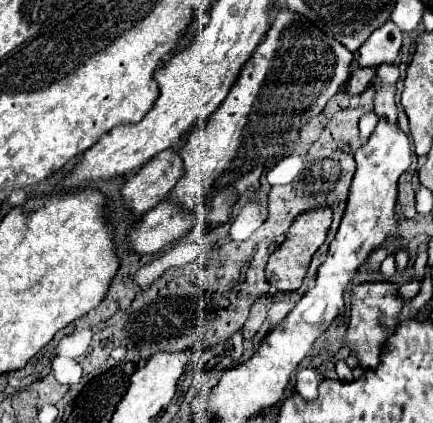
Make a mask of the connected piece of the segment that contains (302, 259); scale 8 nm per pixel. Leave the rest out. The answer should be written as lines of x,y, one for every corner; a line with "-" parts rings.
329,206
325,208
317,208
317,210
309,210
305,214
301,214
293,226
287,232
285,242
269,256
269,264
267,264
267,274
269,274
269,282
279,290
279,292
293,292
301,286
305,272
309,268
311,256
317,252
317,248
325,242
327,238
327,230
331,226
333,220
333,212

